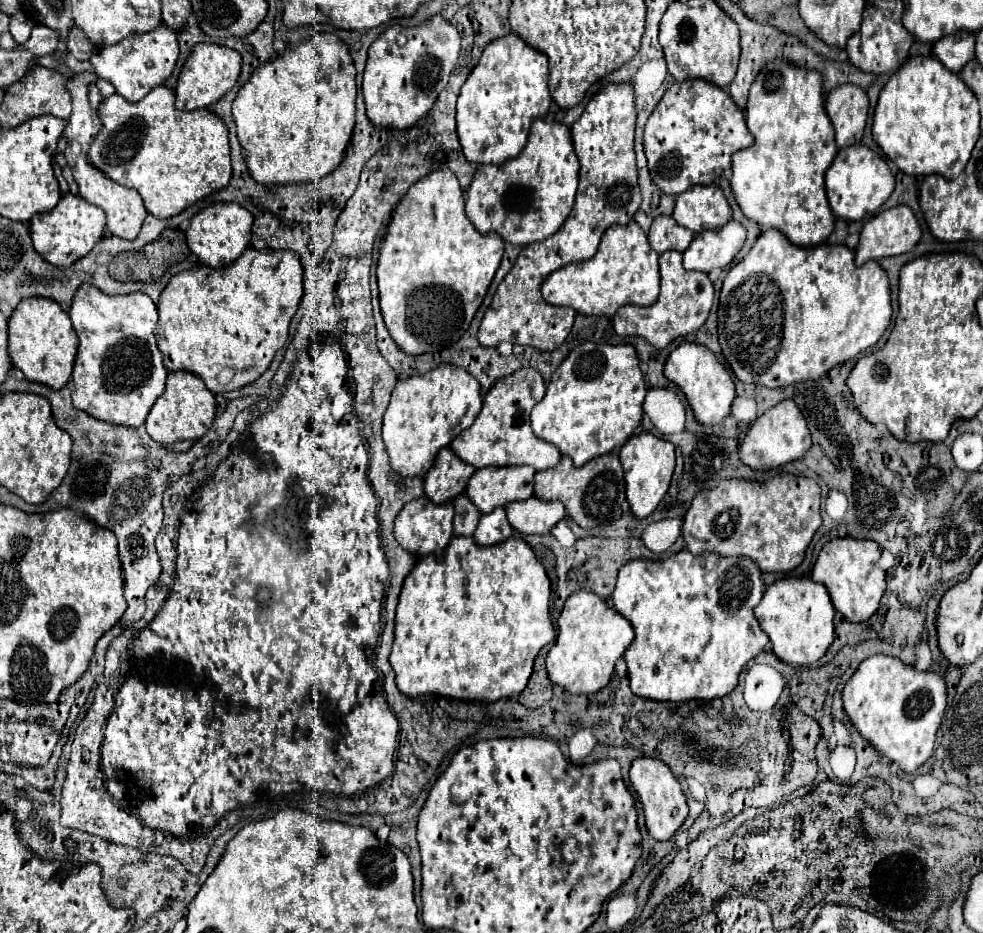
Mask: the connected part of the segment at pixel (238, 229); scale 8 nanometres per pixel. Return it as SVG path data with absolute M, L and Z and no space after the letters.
M218 202L200 210L192 218L190 228L186 230L190 250L198 256L201 265L210 268L224 268L232 264L250 246L250 238L252 238L252 214L238 204L226 202Z

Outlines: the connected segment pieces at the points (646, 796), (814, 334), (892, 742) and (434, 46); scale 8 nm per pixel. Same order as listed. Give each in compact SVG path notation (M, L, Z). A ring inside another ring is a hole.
M636 758L630 768L630 782L644 806L644 816L646 816L646 826L648 832L652 834L654 840L670 840L674 832L684 824L688 816L688 804L686 804L686 794L676 780L676 776L670 772L670 768L654 758Z
M766 230L760 234L756 244L750 248L750 252L724 278L722 292L720 292L720 306L718 306L718 338L720 338L722 354L728 360L730 368L734 370L734 374L740 382L762 384L766 388L784 388L784 386L790 386L796 382L818 380L820 376L828 374L834 366L840 366L844 362L856 358L860 352L876 346L878 340L882 338L882 334L886 332L886 328L890 326L890 320L892 320L892 304L890 304L888 276L876 260L870 260L858 268L854 264L854 252L842 244L818 244L816 248L800 248L800 246L792 244L788 238L784 238L782 232Z
M876 654L860 662L854 676L846 682L842 692L844 712L848 714L850 722L860 730L860 734L870 740L870 744L886 756L890 762L898 764L906 772L916 772L932 754L934 754L934 740L936 732L942 724L942 716L946 710L946 682L936 672L920 672L914 666L904 664L900 658Z
M434 16L416 28L404 28L402 34L378 36L368 50L368 64L362 82L368 120L380 128L412 128L446 88L458 52L460 34L442 16Z

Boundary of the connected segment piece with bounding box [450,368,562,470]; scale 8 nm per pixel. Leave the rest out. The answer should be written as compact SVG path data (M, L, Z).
M520 368L512 376L498 380L486 394L482 412L478 414L476 422L458 434L452 440L450 448L456 452L456 456L460 456L460 460L472 464L474 468L528 464L534 470L546 470L556 466L562 458L560 450L536 438L530 428L530 410L544 398L544 392L546 384L540 372L536 372L534 368Z

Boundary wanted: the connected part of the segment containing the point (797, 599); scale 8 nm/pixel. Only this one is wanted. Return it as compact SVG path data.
M806 578L776 580L754 608L760 628L768 634L772 652L786 664L808 666L818 662L834 642L834 606L824 584Z

